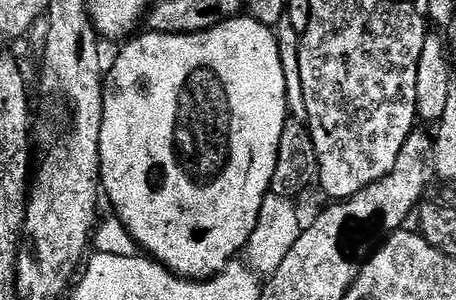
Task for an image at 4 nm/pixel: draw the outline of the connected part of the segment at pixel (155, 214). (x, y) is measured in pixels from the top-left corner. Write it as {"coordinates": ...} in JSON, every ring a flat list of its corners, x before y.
{"coordinates":[[247,17,226,19,214,29,199,31,193,35,137,34,123,44,120,56,106,71,104,89,104,120,100,134,100,182,106,199,112,202,115,218,124,223,133,241,151,258,181,279,210,279,224,270,236,255,245,250,254,225,258,225,264,198,269,195,272,178,278,165,278,149,282,141,282,129,290,121,286,101,286,73,282,73,280,40,271,27]]}

